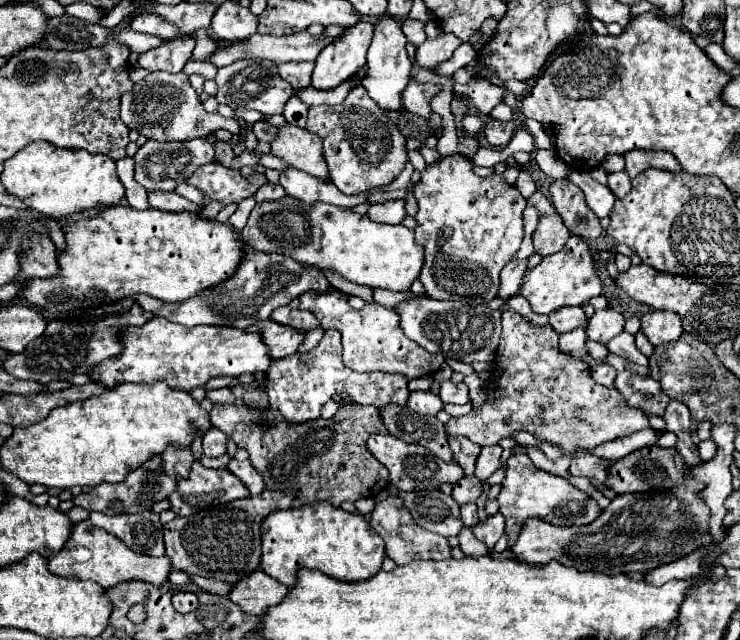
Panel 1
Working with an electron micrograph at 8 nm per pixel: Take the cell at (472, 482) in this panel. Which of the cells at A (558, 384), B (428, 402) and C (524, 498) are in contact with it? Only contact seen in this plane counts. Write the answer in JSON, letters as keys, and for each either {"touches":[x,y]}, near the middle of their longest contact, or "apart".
{"A":"apart","B":"apart","C":"apart"}

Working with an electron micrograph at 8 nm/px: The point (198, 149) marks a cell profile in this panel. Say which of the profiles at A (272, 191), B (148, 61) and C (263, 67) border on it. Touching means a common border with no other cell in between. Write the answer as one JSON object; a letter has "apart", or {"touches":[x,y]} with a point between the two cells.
{"A":"apart","B":"apart","C":"apart"}

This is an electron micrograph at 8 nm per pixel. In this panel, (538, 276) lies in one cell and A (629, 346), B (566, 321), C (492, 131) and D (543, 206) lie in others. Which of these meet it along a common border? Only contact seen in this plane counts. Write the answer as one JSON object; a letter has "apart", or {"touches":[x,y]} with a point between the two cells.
{"A":"apart","B":{"touches":[565,305]},"C":"apart","D":{"touches":[560,249]}}

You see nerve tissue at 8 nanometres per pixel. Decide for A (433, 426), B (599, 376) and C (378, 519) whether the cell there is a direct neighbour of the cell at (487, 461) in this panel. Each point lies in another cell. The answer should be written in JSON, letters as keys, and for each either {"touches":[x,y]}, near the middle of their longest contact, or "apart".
{"A":"apart","B":"apart","C":"apart"}

